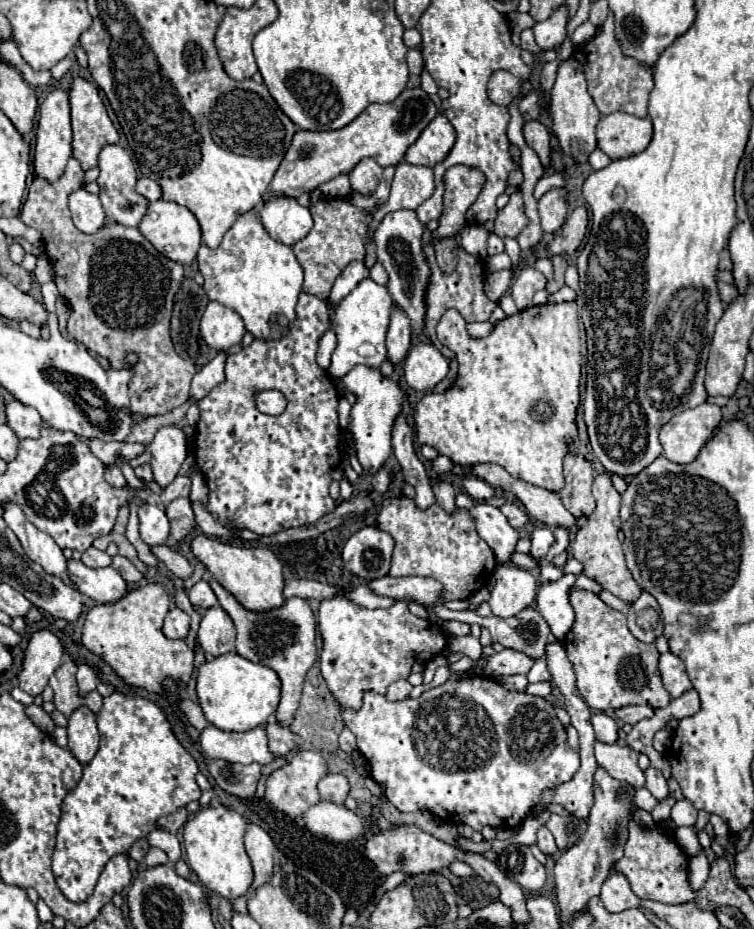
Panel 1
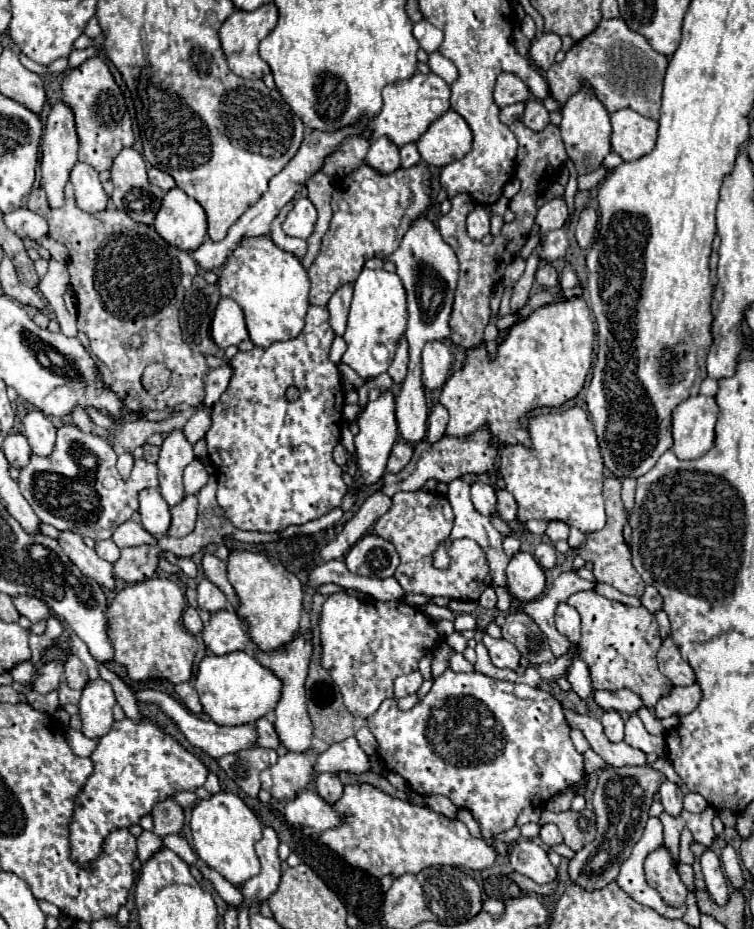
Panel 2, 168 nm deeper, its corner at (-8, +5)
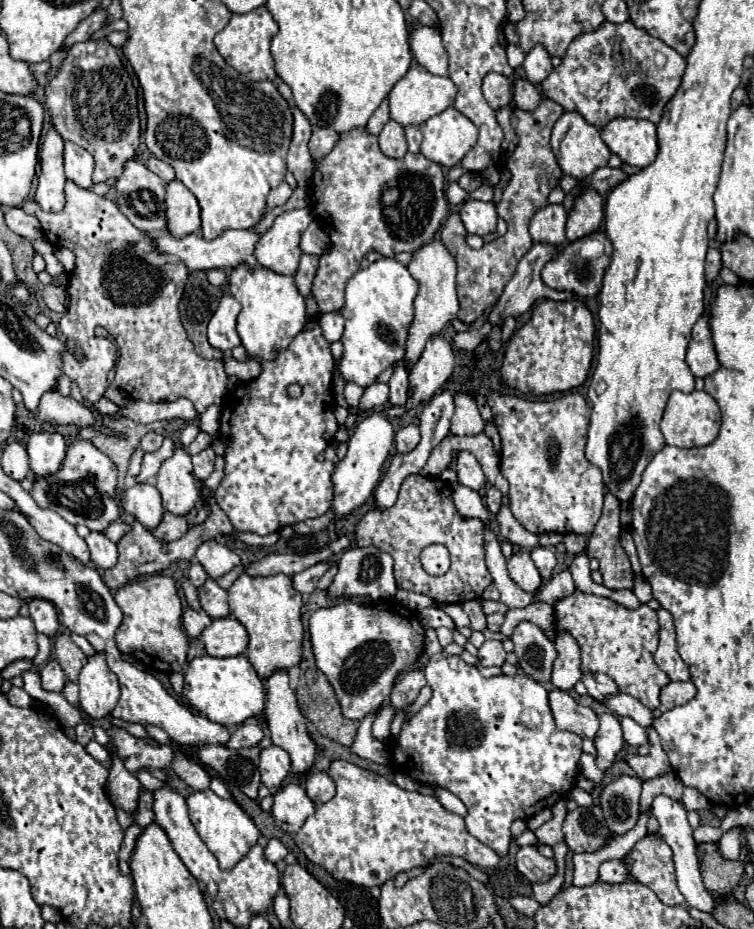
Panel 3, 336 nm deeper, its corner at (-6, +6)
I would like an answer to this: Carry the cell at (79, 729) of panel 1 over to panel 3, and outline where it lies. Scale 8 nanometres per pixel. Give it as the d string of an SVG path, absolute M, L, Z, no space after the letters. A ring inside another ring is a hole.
M94 653L88 663L80 669L80 707L90 717L106 717L118 697L118 677L108 669L106 653Z

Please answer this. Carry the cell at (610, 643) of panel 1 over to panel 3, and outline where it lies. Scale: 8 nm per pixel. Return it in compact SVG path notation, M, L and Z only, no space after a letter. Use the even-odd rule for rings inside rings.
M574 591L554 605L554 631L570 633L582 651L582 671L606 673L622 693L636 697L648 709L660 705L660 689L670 683L668 675L656 665L654 653L658 647L658 619L648 605L626 609L612 599Z

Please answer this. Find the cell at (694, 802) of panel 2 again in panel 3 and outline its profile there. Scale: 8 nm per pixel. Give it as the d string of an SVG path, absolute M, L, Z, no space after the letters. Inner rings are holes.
M684 787L684 797L682 803L686 805L688 811L700 811L700 809L710 809L710 801L694 787Z

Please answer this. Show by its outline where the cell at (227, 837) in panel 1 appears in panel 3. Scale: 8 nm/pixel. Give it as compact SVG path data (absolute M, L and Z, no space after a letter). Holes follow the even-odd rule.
M210 789L192 793L186 799L186 803L188 803L190 821L194 823L198 835L202 837L202 841L206 843L206 847L210 849L210 853L218 859L220 869L232 869L250 851L250 847L256 845L256 841L260 837L260 831L256 829L254 821L240 809L238 803L220 799Z

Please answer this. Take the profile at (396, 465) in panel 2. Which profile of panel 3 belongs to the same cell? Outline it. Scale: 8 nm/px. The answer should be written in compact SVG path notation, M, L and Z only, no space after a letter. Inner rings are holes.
M408 425L396 433L396 451L408 453L418 445L418 441L420 441L418 425Z

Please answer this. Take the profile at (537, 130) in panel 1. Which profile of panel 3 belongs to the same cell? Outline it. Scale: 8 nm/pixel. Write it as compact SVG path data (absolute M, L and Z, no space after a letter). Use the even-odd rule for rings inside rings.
M516 79L514 81L514 103L516 107L520 109L526 109L526 111L532 111L538 107L540 103L540 93L538 89L526 81L526 79Z

